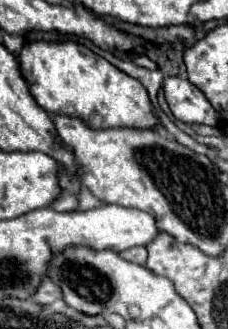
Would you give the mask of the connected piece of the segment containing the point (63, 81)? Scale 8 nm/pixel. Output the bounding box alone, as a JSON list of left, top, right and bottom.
[17,40,157,130]

